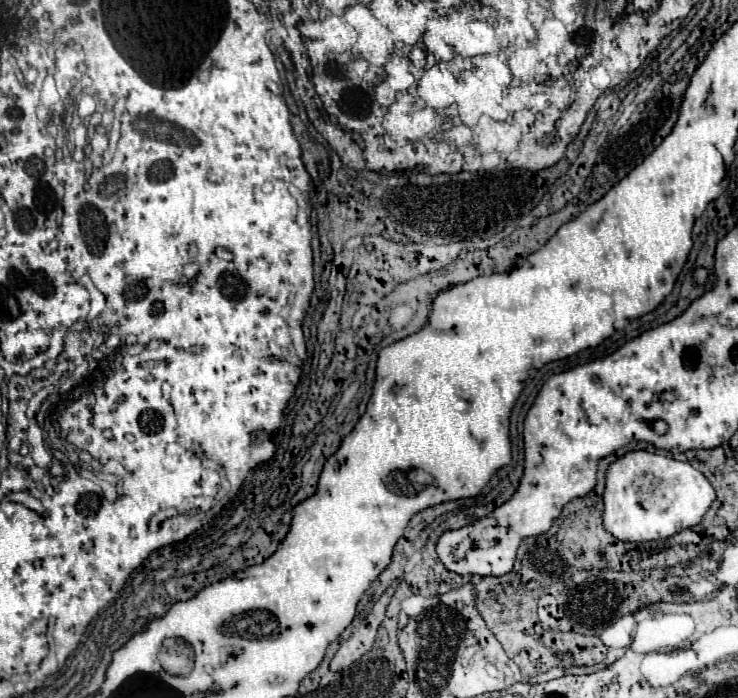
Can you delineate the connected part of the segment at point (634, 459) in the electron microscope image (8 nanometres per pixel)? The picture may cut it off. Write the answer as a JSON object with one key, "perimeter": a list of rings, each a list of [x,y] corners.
{"perimeter":[[[632,450],[614,460],[606,470],[604,488],[604,528],[626,542],[664,540],[702,520],[716,494],[710,480],[676,458]]]}

